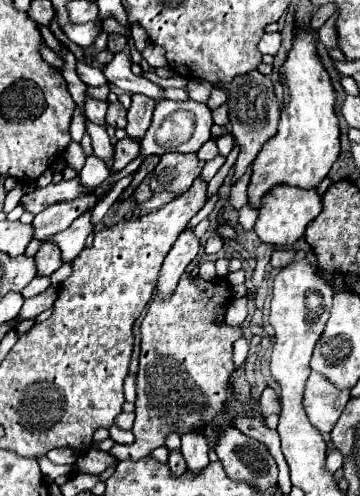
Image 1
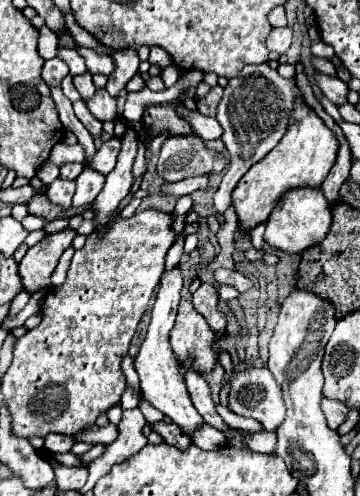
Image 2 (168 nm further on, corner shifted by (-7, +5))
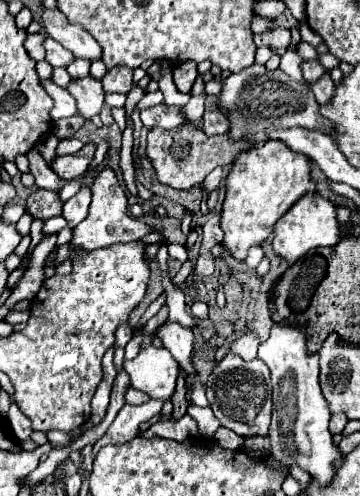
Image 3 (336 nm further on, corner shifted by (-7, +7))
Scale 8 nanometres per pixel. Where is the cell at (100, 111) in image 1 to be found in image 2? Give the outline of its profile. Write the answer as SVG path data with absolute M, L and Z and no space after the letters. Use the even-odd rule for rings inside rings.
M76 75L74 77L74 87L78 89L78 93L82 95L84 101L90 101L96 93L96 87L92 83L92 75Z

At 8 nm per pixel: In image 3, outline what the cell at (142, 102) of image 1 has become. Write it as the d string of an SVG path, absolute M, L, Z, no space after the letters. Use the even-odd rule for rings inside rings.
M104 169L92 185L92 203L90 203L88 217L72 229L70 253L78 251L78 249L88 253L88 251L94 251L94 249L100 249L100 247L110 247L114 243L138 241L148 233L152 233L152 229L148 225L144 225L142 221L126 215L126 195L124 195L122 187L118 185L118 179L116 179L114 171Z

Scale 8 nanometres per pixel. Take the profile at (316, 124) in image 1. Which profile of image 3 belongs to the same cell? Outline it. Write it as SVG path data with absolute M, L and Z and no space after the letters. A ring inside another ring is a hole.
M266 141L262 147L258 145L242 153L226 177L226 199L220 211L220 227L224 231L222 245L234 259L244 261L250 247L266 241L278 217L314 189L316 183L310 179L310 161L300 153L292 153L284 143Z

